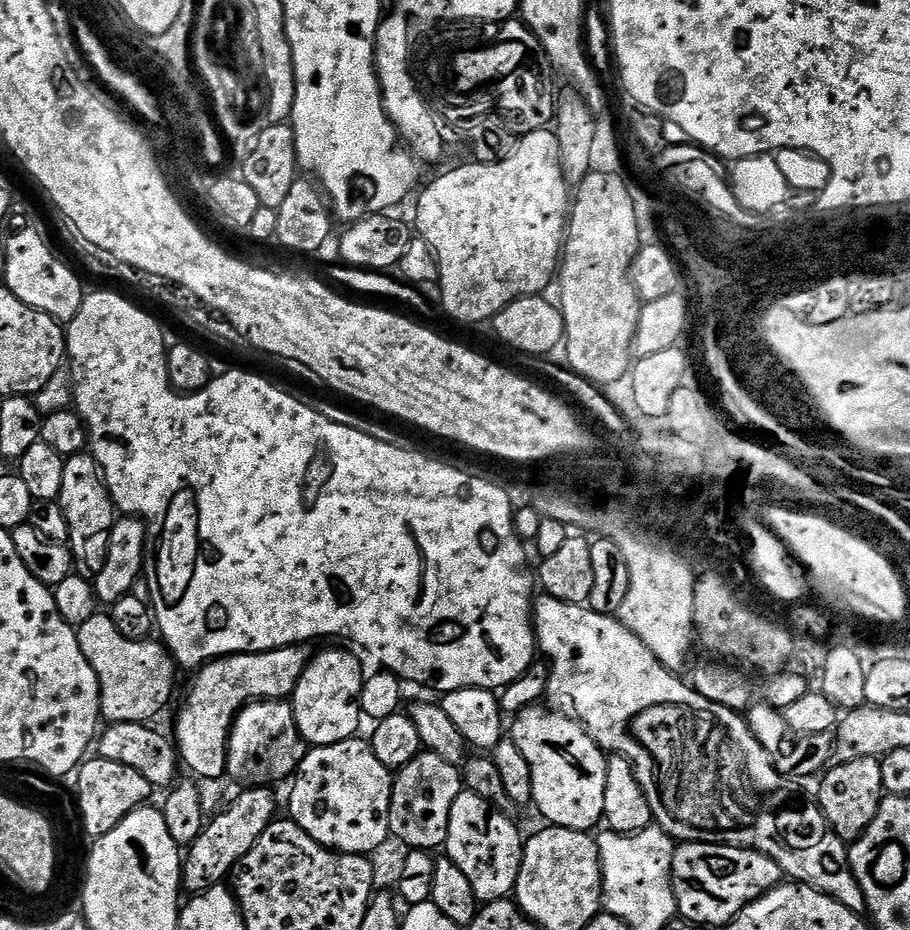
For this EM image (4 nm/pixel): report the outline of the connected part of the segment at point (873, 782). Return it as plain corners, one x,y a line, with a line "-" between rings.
874,756
854,758
845,764
836,764
823,773
818,803
826,822
838,834
841,840
848,842
863,832
874,822
878,806
885,798
882,784
882,766

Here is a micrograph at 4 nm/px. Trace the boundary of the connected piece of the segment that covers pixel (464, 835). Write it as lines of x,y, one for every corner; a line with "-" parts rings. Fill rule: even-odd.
465,790
458,794
458,798
454,798
454,806
450,810
446,856
447,859
455,862
458,870
462,870
462,874
466,874
466,879
470,882
470,887
474,890
477,901
481,905
495,900
507,900
515,893
518,874
522,866
525,837
520,836
512,819
513,817
509,813
493,808
490,802
486,802
486,798
478,798
478,794
473,792

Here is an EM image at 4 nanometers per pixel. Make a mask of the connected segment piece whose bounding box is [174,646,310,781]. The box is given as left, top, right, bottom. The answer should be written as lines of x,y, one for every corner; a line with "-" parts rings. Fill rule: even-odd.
304,646
279,648
269,652
241,652
239,656
222,656
208,661
195,673
192,689
176,716
174,743
179,759
189,768
193,777
204,780
225,779
228,770
228,739
237,714
253,700
288,700
298,686
310,659
309,649

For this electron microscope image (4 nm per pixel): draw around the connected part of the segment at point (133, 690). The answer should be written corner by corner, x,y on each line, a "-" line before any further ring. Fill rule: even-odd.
108,614
82,622
76,628
76,637
100,683
100,715
108,724
148,724
171,702
178,665
163,643
152,638
131,640
118,634
118,626

